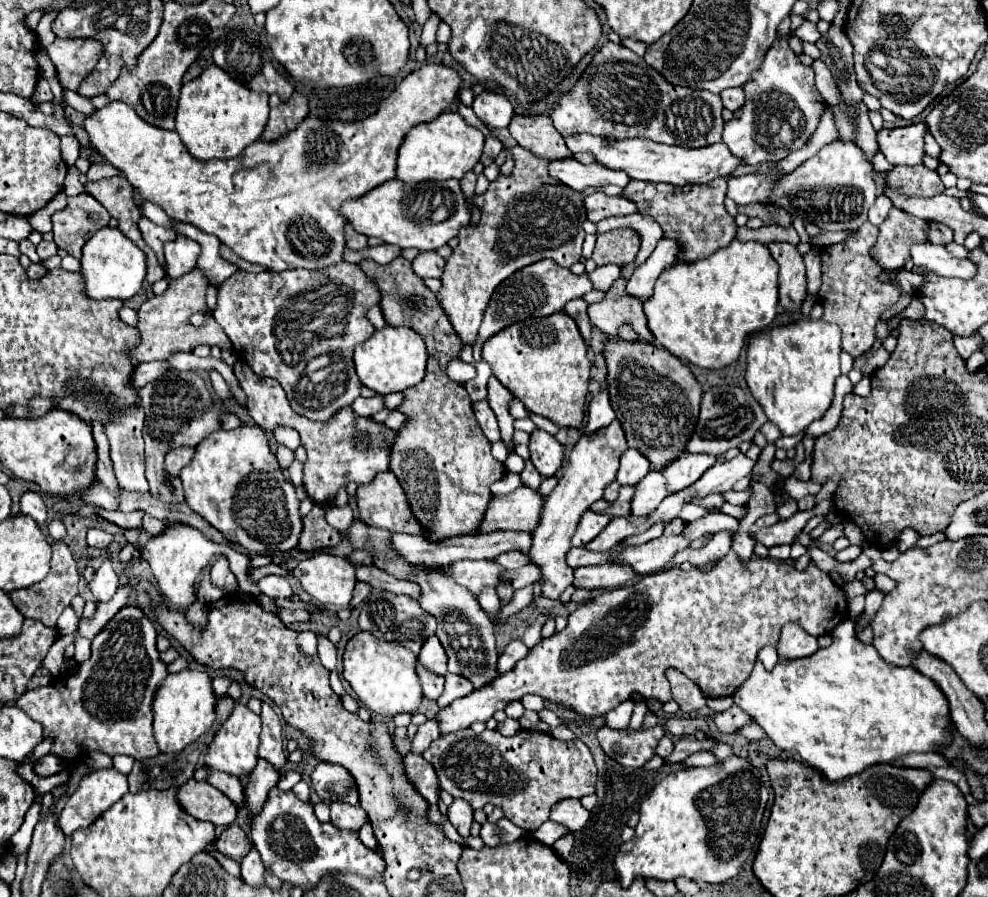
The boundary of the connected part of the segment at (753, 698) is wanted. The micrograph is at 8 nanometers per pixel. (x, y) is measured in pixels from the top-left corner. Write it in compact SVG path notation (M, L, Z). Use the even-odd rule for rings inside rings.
M847 619L843 623L839 623L833 631L833 643L831 647L819 649L817 653L813 653L811 657L801 657L795 661L787 661L787 659L779 659L777 665L771 671L765 671L763 663L757 659L755 667L751 671L751 677L739 685L739 689L733 693L733 701L735 705L739 705L747 715L751 715L751 719L761 725L761 729L767 733L767 737L783 751L797 751L801 755L801 761L805 761L807 765L811 765L813 769L821 771L825 775L827 781L839 781L845 779L849 775L857 775L861 773L865 767L871 767L875 763L889 763L895 757L907 755L907 753L927 753L927 751L939 751L943 745L947 745L947 741L951 741L949 735L949 725L951 725L951 717L949 717L949 705L945 695L939 691L939 687L925 675L921 675L917 669L913 667L893 667L881 661L879 653L875 651L873 645L863 645L861 641L857 641L855 637L855 625Z

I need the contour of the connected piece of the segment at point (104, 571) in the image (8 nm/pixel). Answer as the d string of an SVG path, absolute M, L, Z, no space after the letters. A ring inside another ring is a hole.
M105 561L97 571L95 571L95 577L93 581L89 583L89 589L95 597L95 601L109 601L115 591L117 591L117 585L119 585L119 579L111 567L111 561Z

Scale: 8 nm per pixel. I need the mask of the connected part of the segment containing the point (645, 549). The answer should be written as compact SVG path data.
M661 535L641 547L625 547L611 559L611 563L631 565L631 569L635 569L635 573L649 575L649 573L671 567L673 555L677 551L685 549L687 545L689 545L689 541L681 535L673 535L673 537Z

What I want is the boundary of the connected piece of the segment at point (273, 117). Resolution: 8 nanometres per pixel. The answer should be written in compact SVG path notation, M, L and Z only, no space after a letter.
M297 91L287 101L281 101L279 97L271 95L269 107L271 107L271 115L269 115L269 123L263 131L265 141L279 139L287 131L293 131L309 113L307 97Z

